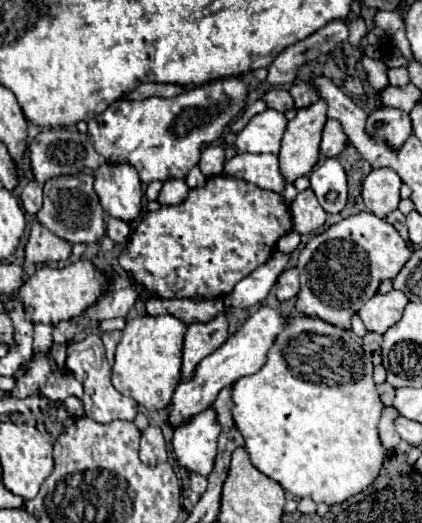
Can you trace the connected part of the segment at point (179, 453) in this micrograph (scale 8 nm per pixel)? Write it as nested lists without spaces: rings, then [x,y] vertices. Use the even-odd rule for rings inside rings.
[[[206,408],[194,414],[189,422],[174,428],[171,440],[172,456],[190,472],[208,476],[214,466],[216,444],[222,426],[218,426],[218,416],[214,408]]]

